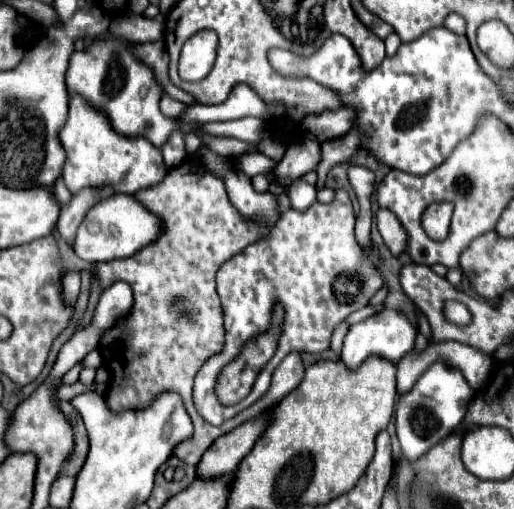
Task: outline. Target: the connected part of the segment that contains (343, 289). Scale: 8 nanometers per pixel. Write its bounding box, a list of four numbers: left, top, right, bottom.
[194,189,382,425]

